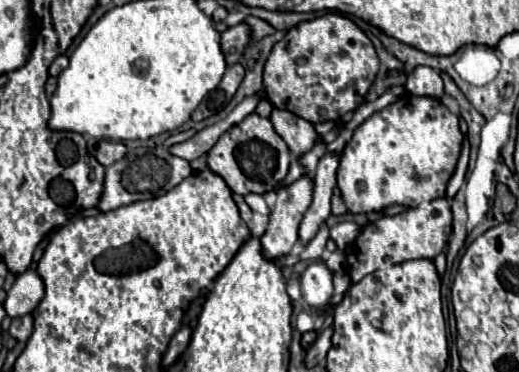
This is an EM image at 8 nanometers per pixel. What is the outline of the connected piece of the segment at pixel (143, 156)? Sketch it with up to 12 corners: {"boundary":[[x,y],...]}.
{"boundary":[[167,148],[105,168],[101,212],[163,196],[191,174]]}

